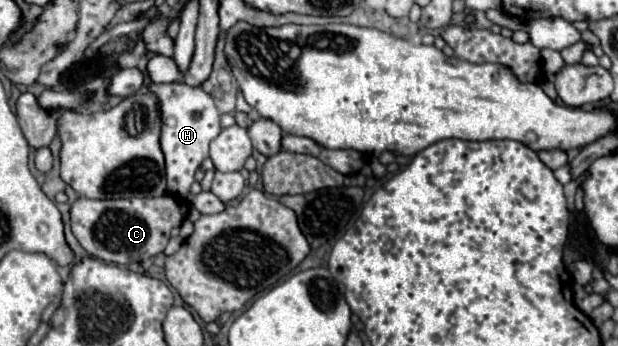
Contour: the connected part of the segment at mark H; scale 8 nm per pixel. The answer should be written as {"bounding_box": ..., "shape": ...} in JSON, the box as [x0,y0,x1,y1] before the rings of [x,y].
{"bounding_box":[150,84,220,198],"shape":[[[150,84],[150,90],[160,98],[162,108],[162,152],[166,156],[166,178],[168,192],[186,198],[194,182],[194,172],[200,168],[202,160],[208,158],[208,146],[218,136],[220,112],[210,94],[202,88],[190,88],[188,84]]]}

